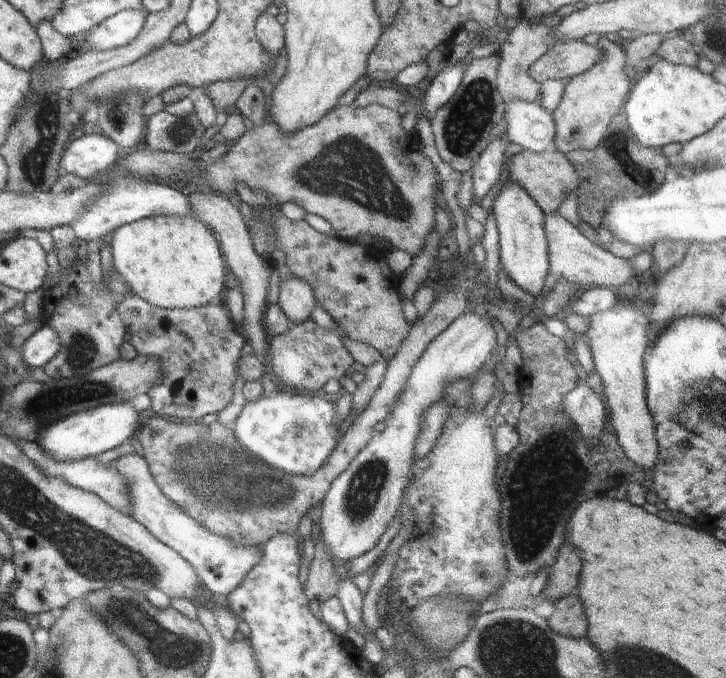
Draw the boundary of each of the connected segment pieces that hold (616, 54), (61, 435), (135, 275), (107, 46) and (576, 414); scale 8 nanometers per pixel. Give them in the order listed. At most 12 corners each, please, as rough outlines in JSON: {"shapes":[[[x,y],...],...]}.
{"shapes":[[[605,37],[551,112],[560,153],[598,146],[634,81]],[[128,402],[78,411],[41,428],[55,461],[96,457],[135,436]],[[158,215],[117,228],[113,268],[155,307],[229,282],[214,232]],[[120,11],[98,23],[86,44],[111,51],[130,44],[148,12]],[[583,380],[562,406],[587,442],[608,426],[602,394]]]}

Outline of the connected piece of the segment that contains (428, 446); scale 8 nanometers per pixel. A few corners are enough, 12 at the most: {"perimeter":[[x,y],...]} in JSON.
{"perimeter":[[434,402],[422,410],[414,460],[428,456],[450,410]]}

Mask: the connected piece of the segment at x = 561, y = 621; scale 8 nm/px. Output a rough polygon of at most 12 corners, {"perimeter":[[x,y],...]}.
{"perimeter":[[573,591],[553,603],[550,628],[586,638],[589,622]]}

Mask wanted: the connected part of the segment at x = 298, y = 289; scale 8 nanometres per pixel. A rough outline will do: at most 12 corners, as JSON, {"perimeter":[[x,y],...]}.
{"perimeter":[[292,274],[277,303],[291,325],[310,319],[311,286]]}

